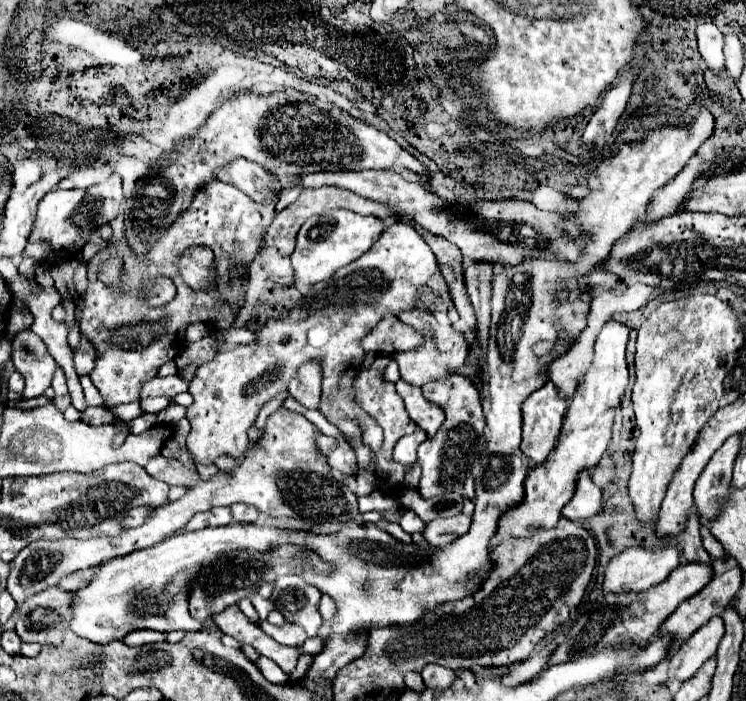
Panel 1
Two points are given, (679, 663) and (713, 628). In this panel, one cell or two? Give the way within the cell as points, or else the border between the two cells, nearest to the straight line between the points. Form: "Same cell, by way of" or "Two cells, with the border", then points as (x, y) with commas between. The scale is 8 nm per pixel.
Same cell, by way of (676, 658), (705, 649)

